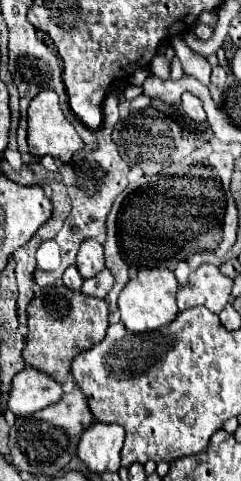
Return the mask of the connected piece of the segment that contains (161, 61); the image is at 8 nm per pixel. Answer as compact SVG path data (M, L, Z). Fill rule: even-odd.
M162 54L154 56L154 60L150 62L150 68L152 68L152 74L156 74L160 78L168 78L168 74L170 74L170 64Z

